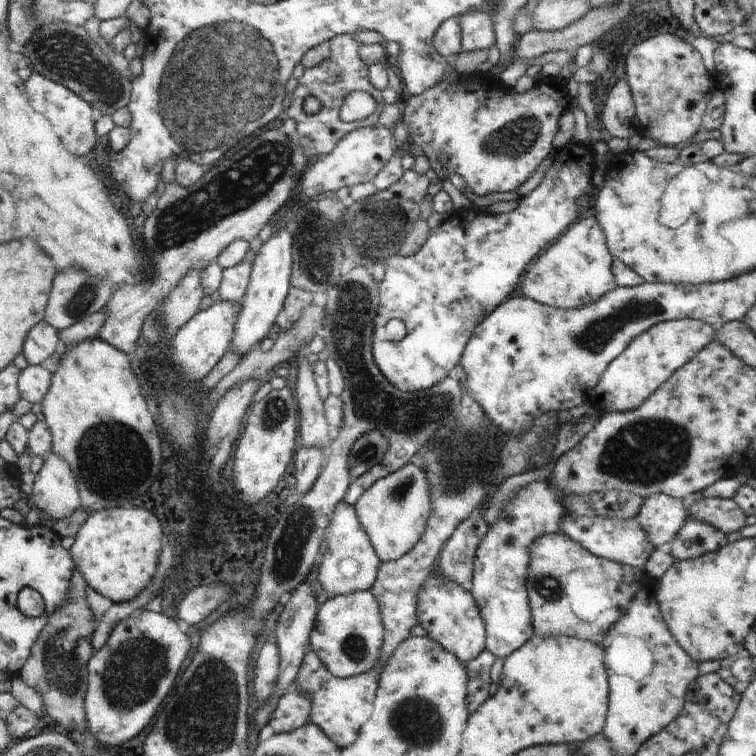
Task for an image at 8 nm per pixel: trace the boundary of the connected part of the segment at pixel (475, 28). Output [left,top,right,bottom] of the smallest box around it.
[456,2,496,52]

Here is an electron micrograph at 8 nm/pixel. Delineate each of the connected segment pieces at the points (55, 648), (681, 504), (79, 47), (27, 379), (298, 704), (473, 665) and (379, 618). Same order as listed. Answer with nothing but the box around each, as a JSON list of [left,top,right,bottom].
[[18,572,95,734],[636,494,689,549],[21,21,131,116],[17,365,52,407],[269,688,312,733],[464,649,494,713],[309,590,383,680]]

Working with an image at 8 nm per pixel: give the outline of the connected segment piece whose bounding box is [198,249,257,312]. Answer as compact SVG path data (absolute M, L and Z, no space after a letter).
M252 250L246 252L245 258L239 264L225 268L223 270L222 288L218 289L213 298L201 301L198 312L204 312L206 308L214 306L217 301L232 302L236 306L240 306L240 300L246 294L253 262L257 254Z

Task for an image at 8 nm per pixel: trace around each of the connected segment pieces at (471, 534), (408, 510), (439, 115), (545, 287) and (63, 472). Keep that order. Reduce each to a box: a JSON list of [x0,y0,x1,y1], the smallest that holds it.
[[438,510,490,593],[354,463,432,563],[401,59,570,197],[522,213,617,310],[30,452,82,521]]

